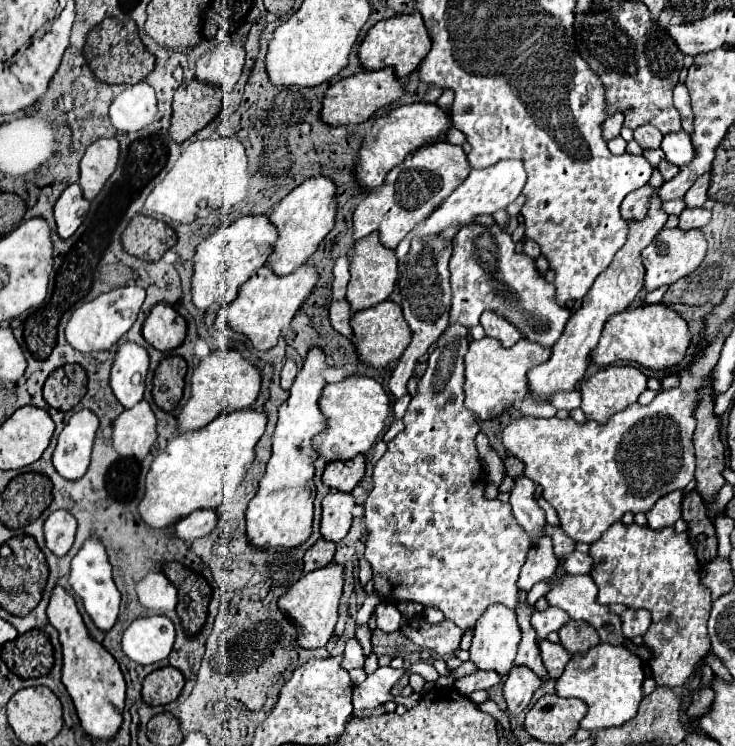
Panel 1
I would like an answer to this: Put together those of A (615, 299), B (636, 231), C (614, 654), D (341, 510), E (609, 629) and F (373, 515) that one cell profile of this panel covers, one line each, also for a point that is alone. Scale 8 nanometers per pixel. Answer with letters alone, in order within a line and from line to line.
A B
C
D
E
F

